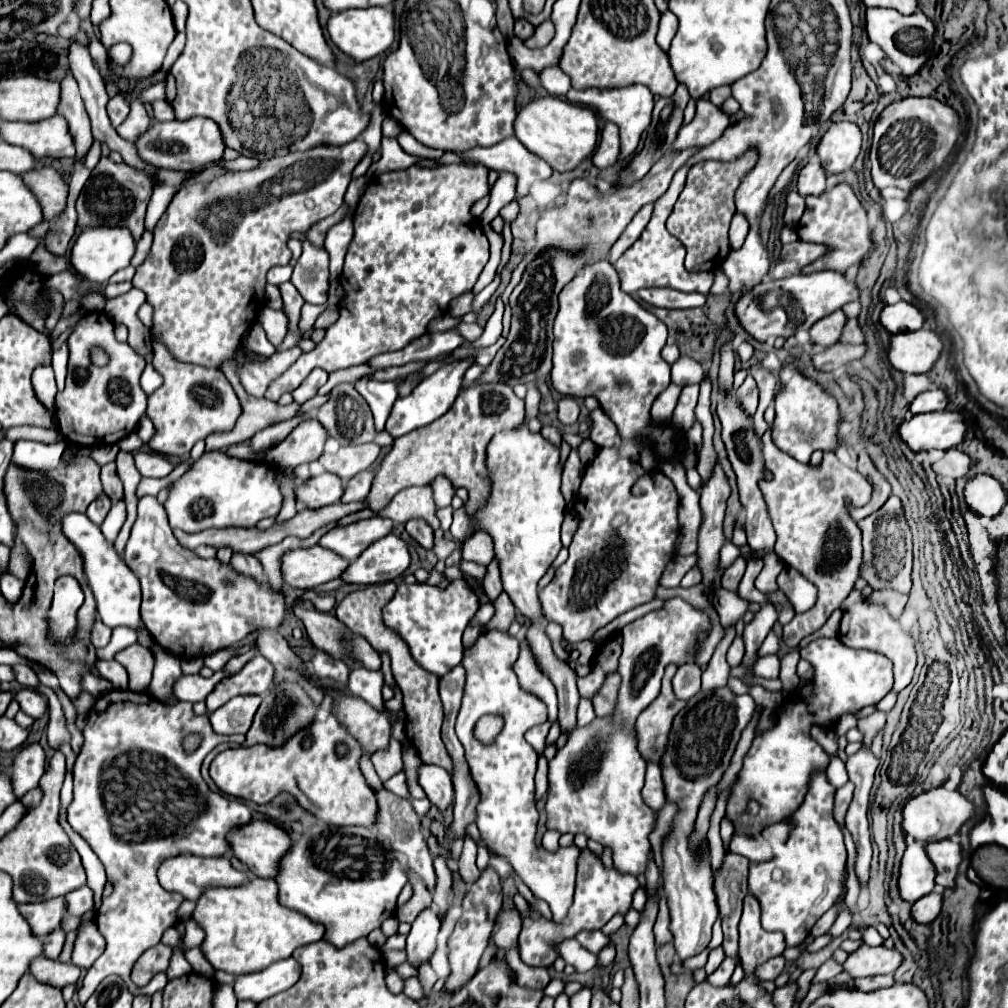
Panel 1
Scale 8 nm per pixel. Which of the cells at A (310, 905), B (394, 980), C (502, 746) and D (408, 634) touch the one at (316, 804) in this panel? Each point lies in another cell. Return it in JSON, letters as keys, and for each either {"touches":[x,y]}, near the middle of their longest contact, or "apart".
{"A":{"touches":[340,826]},"B":"apart","C":"apart","D":"apart"}

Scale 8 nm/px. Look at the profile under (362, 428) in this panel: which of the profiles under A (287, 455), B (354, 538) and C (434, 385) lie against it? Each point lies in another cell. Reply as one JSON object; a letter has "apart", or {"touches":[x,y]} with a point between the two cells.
{"A":{"touches":[321,424]},"B":"apart","C":{"touches":[389,433]}}

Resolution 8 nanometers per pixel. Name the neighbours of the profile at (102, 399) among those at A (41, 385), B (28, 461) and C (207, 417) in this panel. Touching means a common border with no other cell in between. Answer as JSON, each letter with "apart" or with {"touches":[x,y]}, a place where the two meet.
{"A":{"touches":[55,401]},"B":{"touches":[63,436]},"C":{"touches":[146,404]}}

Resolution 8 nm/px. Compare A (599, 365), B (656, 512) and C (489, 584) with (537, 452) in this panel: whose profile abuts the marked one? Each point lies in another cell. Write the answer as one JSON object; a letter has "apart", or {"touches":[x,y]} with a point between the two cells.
{"A":"apart","B":{"touches":[540,606]},"C":{"touches":[500,573]}}

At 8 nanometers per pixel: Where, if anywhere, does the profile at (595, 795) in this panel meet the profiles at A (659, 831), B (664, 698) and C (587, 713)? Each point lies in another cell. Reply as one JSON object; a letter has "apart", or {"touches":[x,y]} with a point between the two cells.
{"A":{"touches":[650,830]},"B":{"touches":[647,706]},"C":{"touches":[587,723]}}

